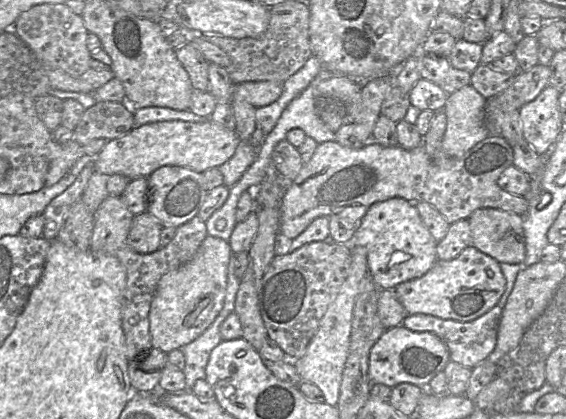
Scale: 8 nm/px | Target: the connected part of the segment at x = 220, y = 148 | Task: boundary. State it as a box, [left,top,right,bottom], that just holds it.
[94,118,239,180]

